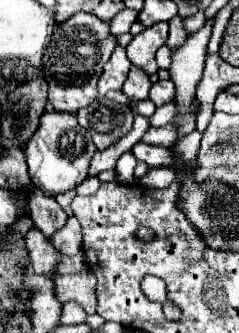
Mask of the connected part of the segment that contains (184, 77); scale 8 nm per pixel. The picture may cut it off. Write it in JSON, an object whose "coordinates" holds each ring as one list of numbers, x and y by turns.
{"coordinates":[[216,16,208,18,206,24,204,24,198,32,188,34,186,42,184,42,182,46,178,46,178,48,172,50,172,64,170,64,168,72,170,72,170,80,172,80,174,86,176,86,176,94,174,94,176,114,174,114,172,122,176,122,176,126,178,126,178,136,176,136,176,140,174,140,174,144,176,144,182,136,186,136,186,134,190,134,190,132,196,130,196,120,194,120,194,114,192,114,192,112,196,110,196,104,194,104,194,100,196,100,196,86,198,86,198,82,202,80,204,60,206,60,206,46,208,46,208,40,210,40,210,36,212,36,214,18,216,18]]}

